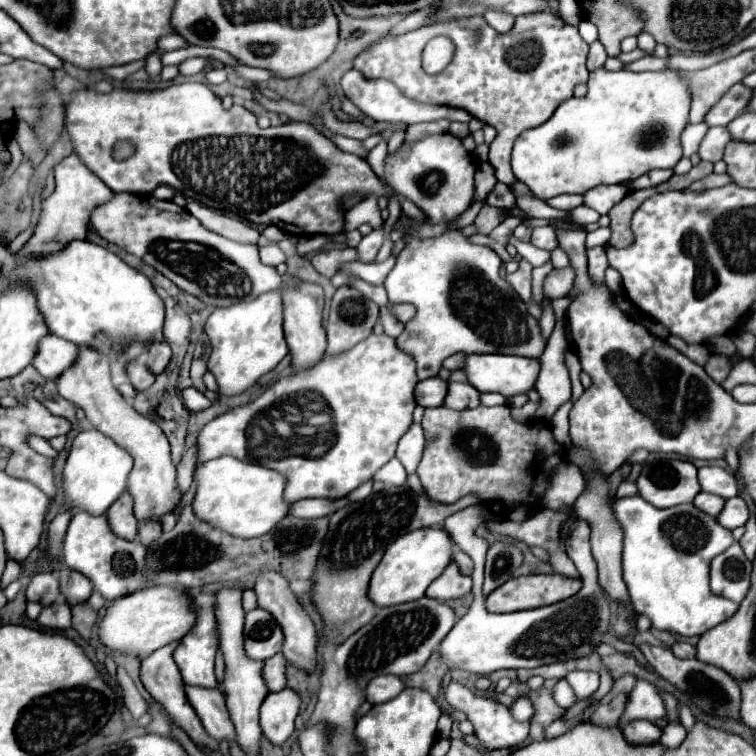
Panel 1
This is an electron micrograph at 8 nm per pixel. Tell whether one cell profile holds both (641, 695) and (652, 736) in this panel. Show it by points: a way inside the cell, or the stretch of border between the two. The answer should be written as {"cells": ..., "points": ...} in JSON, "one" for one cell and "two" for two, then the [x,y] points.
{"cells":"two","points":[[621,727],[627,721],[632,721],[635,719],[646,719],[652,722],[654,726],[663,729]]}

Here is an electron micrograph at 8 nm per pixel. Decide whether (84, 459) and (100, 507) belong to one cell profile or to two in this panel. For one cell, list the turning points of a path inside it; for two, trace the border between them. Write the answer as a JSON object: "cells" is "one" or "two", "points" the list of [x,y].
{"cells":"one","points":[[100,483]]}

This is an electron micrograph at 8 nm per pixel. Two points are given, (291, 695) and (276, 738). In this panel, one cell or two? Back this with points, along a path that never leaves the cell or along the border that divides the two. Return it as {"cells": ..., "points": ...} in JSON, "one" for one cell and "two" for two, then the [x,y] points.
{"cells":"one","points":[[267,728]]}

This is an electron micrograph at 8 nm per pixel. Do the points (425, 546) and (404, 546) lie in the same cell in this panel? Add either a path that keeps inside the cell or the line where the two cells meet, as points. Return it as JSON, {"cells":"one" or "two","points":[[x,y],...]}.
{"cells":"one","points":[[413,548]]}

